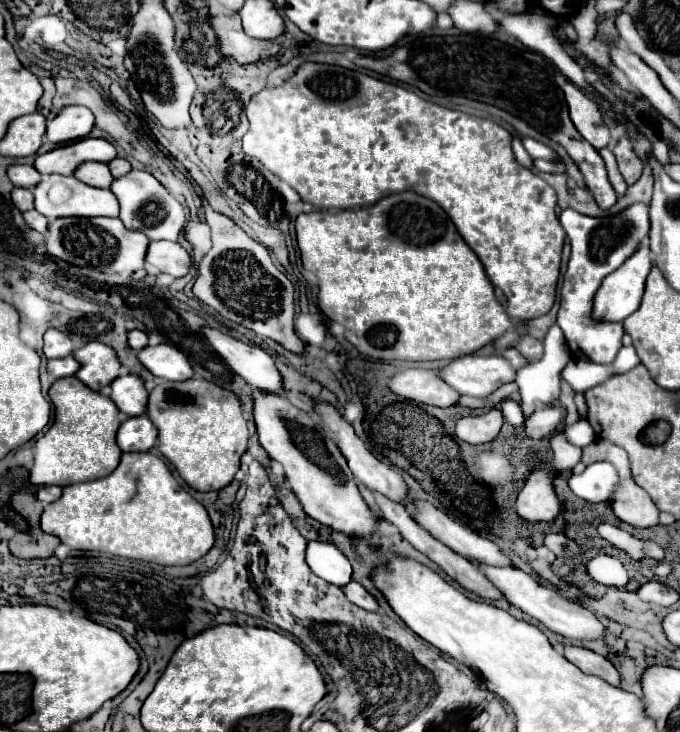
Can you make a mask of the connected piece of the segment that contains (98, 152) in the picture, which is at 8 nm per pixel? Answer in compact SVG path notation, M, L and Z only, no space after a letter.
M80 139L74 143L60 145L44 155L38 155L34 167L38 173L58 173L58 175L72 175L74 169L84 161L102 161L108 163L116 157L116 147L106 139Z

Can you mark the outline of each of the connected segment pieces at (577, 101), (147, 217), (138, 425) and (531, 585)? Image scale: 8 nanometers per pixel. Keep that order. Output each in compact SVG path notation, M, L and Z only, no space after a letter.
M570 81L562 87L566 105L570 111L570 119L576 125L578 133L596 149L602 149L610 141L610 131L602 119L602 111L594 99L590 99L582 89L572 85Z
M130 171L126 177L116 177L110 191L118 197L120 203L120 221L126 229L140 231L150 239L166 239L176 241L184 227L184 209L182 205L166 191L166 187L148 171Z
M144 414L122 421L116 439L124 453L132 453L132 451L150 451L156 443L156 437L158 429L148 419L148 415Z
M470 561L478 567L478 571L482 571L492 585L504 595L506 601L510 601L510 605L522 609L524 613L528 613L530 617L538 619L542 625L546 625L550 631L570 637L570 639L598 639L604 633L604 627L600 625L600 621L588 611L584 609L580 603L562 597L560 593L556 593L554 589L546 589L542 587L532 575L524 573L518 567L492 567L492 565L478 565L478 561Z

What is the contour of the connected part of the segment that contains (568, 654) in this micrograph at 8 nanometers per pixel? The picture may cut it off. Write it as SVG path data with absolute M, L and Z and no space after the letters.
M566 647L564 657L568 661L572 661L582 673L596 675L614 687L620 685L620 675L606 657L590 651L590 649L584 649L584 647Z

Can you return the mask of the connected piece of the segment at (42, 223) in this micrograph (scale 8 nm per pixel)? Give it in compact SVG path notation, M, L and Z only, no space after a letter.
M30 209L30 211L24 211L22 217L24 217L24 221L26 221L32 229L36 229L36 231L40 231L40 233L46 233L46 229L48 229L48 219L46 219L44 215L40 215L38 211Z

